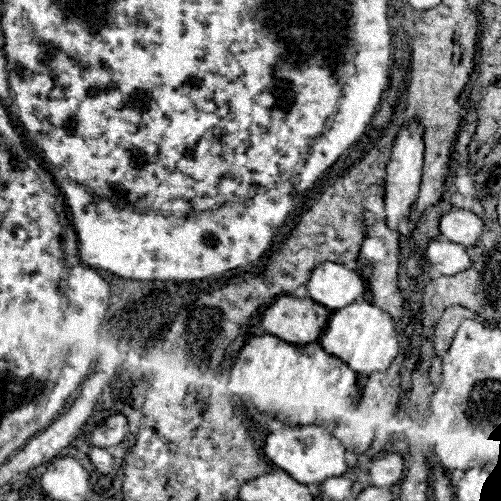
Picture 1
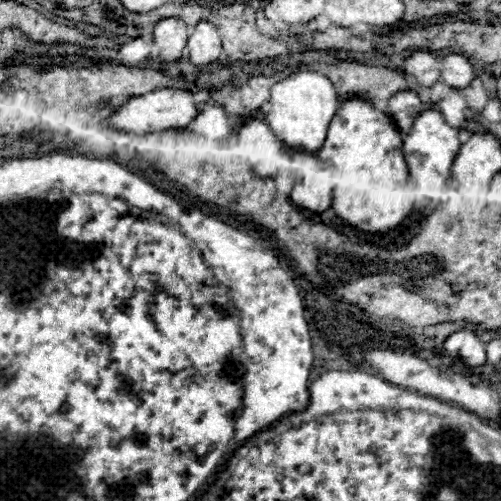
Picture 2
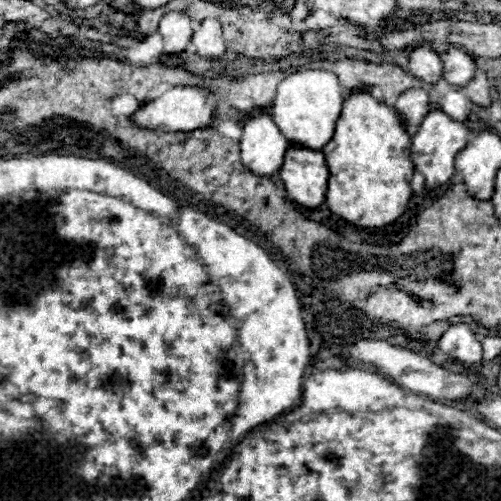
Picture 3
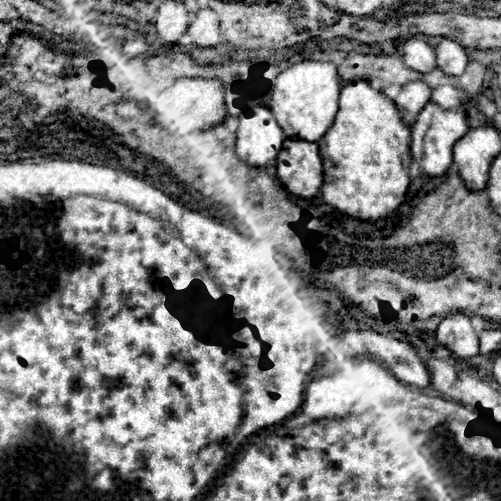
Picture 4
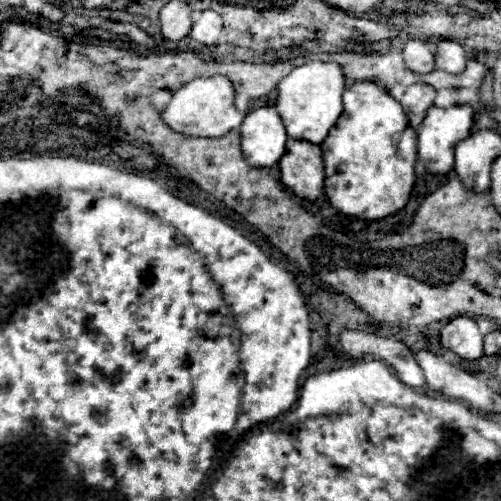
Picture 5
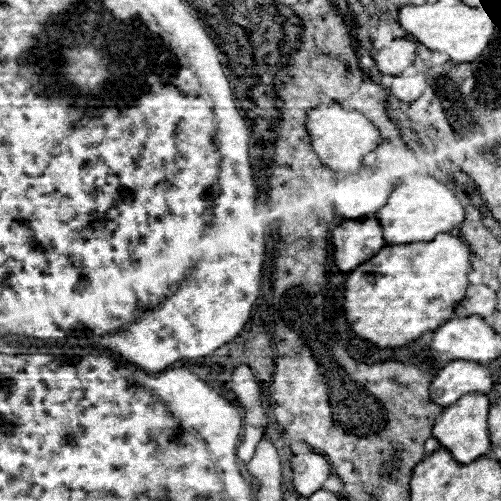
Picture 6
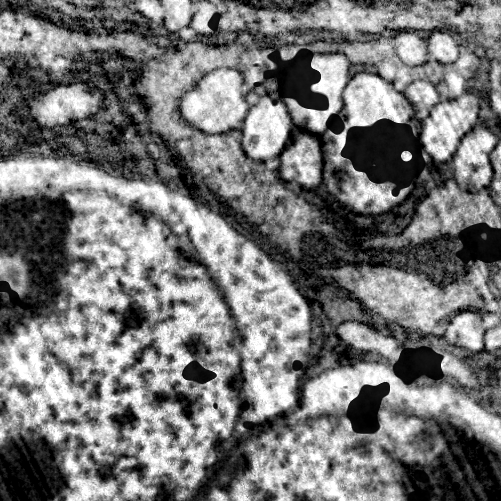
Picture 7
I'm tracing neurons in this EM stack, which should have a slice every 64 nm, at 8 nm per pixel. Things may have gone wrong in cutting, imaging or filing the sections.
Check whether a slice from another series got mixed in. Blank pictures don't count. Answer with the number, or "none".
none

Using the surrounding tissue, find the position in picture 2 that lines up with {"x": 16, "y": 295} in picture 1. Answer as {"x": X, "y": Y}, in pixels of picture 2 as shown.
{"x": 354, "y": 461}

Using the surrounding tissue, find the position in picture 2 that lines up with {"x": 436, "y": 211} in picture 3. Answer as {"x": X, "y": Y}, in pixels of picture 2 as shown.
{"x": 441, "y": 210}

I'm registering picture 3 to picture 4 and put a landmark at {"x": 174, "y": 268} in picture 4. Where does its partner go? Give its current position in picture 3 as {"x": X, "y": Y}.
{"x": 171, "y": 263}

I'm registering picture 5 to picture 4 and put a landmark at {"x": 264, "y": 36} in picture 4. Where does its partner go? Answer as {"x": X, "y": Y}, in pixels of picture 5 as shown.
{"x": 267, "y": 41}

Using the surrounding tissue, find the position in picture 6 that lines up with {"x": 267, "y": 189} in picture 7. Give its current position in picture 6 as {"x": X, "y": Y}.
{"x": 316, "y": 227}

